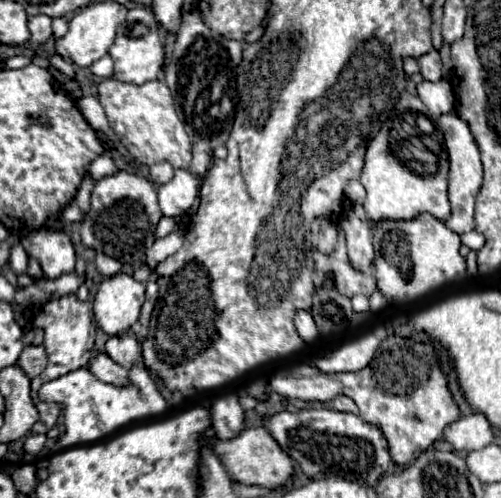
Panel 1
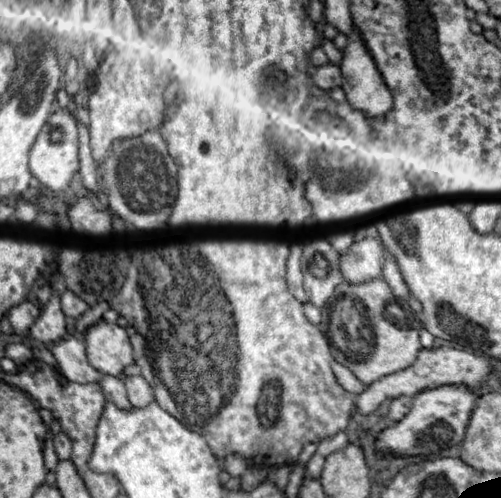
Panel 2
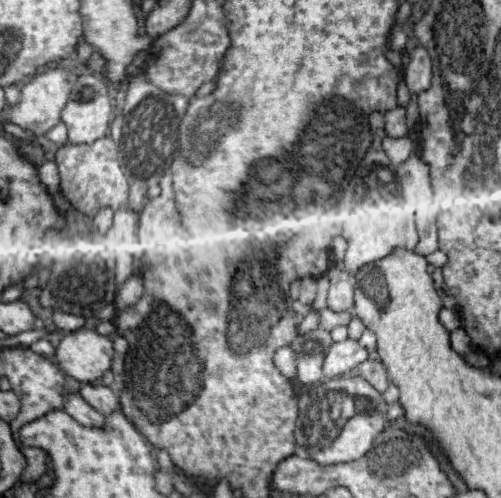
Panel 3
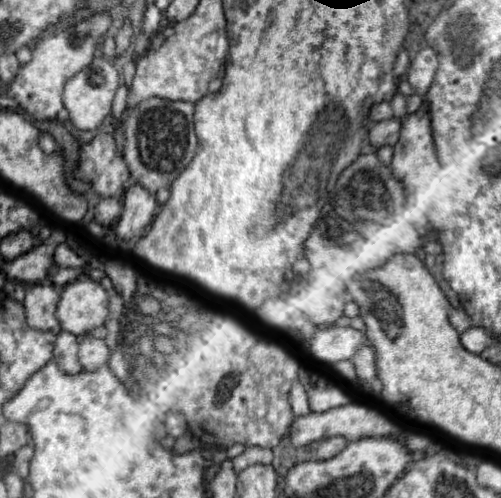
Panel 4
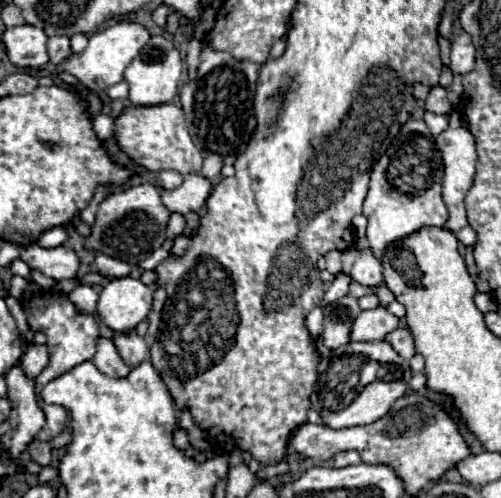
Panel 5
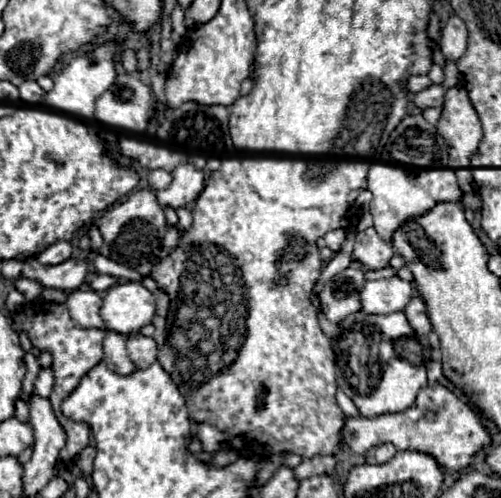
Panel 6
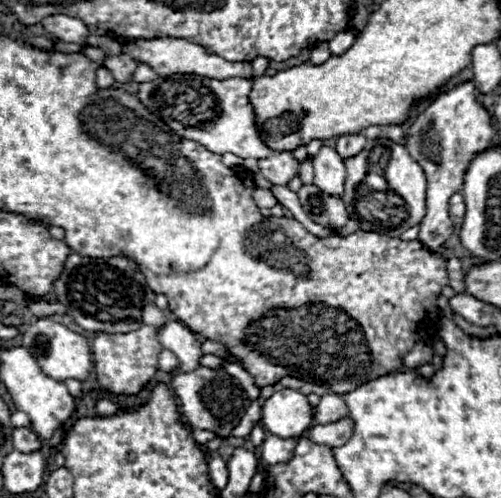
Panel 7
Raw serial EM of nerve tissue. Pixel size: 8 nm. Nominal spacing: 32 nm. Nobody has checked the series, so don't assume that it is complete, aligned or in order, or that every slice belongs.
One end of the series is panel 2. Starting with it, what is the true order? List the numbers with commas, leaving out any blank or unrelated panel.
2, 4, 6, 7, 5, 3, 1

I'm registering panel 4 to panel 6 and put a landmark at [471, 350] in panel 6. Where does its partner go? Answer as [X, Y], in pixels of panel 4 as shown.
[417, 396]

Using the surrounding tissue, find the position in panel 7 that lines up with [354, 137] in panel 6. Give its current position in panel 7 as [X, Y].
[139, 143]

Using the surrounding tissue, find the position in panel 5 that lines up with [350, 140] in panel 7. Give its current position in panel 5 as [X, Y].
[408, 342]

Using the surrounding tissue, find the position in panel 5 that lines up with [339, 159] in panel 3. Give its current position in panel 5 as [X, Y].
[378, 126]

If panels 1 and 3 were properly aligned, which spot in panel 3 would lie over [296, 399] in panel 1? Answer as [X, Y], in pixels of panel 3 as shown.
[290, 495]

